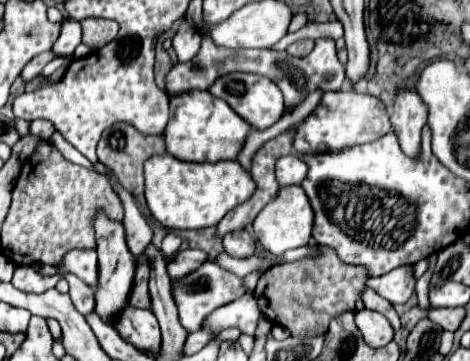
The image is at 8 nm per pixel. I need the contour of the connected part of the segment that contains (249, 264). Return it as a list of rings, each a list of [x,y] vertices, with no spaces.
[[[220,253],[220,255],[216,257],[216,263],[218,263],[220,267],[236,273],[238,277],[246,277],[246,275],[258,271],[258,269],[270,269],[270,267],[272,267],[272,263],[262,261],[262,259],[258,259],[256,255],[250,257],[250,259],[236,259],[236,257],[230,257],[228,253]]]

